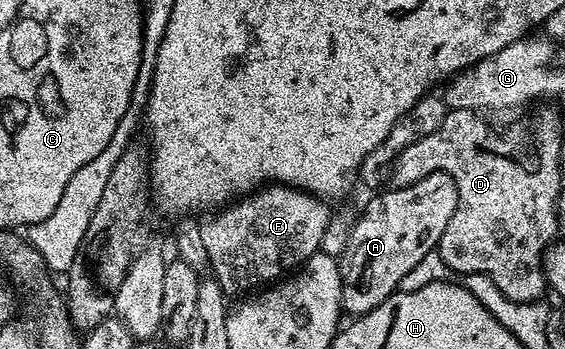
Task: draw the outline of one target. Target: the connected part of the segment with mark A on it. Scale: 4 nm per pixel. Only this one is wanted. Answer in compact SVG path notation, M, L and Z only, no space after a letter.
M441 171L422 177L414 185L387 190L376 193L381 195L365 205L360 220L348 235L348 256L339 260L343 310L352 317L373 311L384 299L396 294L406 273L417 270L419 263L437 250L458 205L454 177Z

